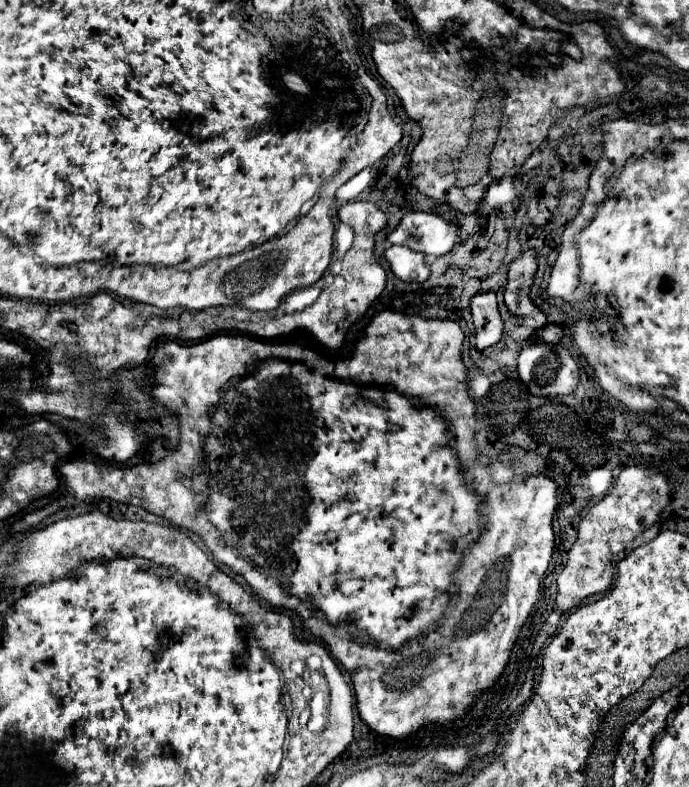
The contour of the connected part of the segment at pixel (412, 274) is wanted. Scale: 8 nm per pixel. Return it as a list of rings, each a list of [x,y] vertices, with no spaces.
[[[394,245],[386,251],[386,259],[390,263],[392,273],[402,281],[414,281],[424,283],[430,275],[430,269],[426,265],[426,257],[418,251],[410,251],[408,247]]]

